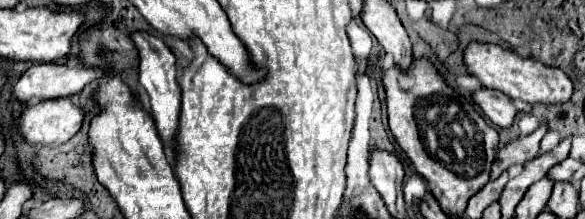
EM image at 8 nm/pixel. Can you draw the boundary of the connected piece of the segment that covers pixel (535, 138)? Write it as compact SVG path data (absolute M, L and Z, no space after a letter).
M544 123L528 137L524 139L516 139L512 143L508 143L504 149L500 149L496 153L496 159L492 163L492 173L490 173L490 181L492 179L498 179L506 169L510 169L512 165L518 165L518 163L526 163L530 159L534 159L538 155L538 149L540 149L540 141L542 137L546 135L546 127Z

